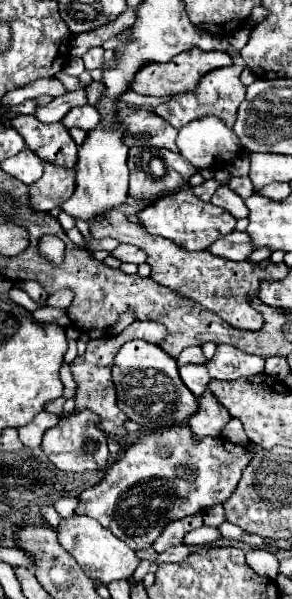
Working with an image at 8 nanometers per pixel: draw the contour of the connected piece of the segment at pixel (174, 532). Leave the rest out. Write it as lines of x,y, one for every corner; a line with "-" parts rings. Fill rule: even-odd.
194,515
194,517
186,517
182,521
174,521
170,525
166,525
166,529
160,533
158,541
154,541
154,551
156,553
162,553
166,551
168,547
174,547
174,545
180,545
184,535
196,527
202,527
202,515

